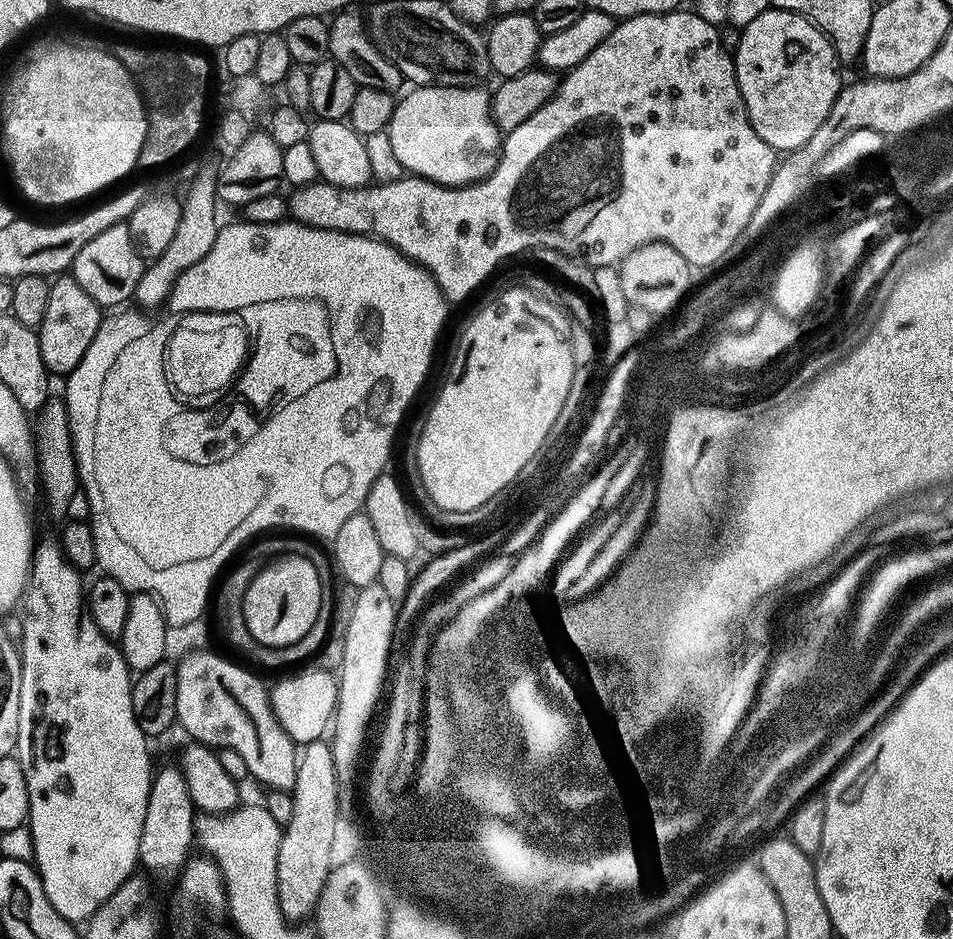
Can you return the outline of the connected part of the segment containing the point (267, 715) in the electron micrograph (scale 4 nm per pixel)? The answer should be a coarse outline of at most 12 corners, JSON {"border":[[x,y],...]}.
{"border":[[211,650],[176,664],[176,719],[291,789],[298,748],[269,689]]}

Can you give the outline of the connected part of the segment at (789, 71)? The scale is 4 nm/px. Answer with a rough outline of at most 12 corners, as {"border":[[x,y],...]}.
{"border":[[769,6],[734,47],[758,138],[795,152],[842,87],[811,20]]}

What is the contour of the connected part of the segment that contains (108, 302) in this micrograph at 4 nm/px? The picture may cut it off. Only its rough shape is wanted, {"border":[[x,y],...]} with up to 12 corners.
{"border":[[127,223],[78,250],[70,274],[112,310],[145,267]]}

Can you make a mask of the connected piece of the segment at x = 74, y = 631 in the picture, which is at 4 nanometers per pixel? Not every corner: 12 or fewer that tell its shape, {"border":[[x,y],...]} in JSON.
{"border":[[61,541],[32,549],[15,755],[69,922],[137,871],[133,673]]}

